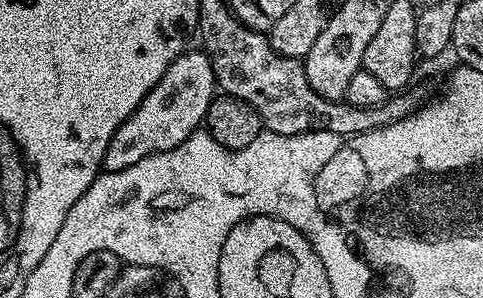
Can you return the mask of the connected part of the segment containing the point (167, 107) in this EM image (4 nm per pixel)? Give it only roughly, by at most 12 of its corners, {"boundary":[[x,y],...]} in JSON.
{"boundary":[[190,48],[116,128],[103,171],[184,144],[216,97]]}

